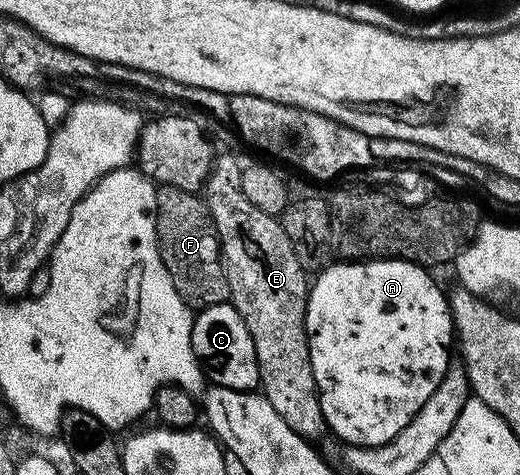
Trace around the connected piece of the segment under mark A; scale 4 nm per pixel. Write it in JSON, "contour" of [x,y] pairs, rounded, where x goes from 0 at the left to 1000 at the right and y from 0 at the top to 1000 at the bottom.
{"contour":[[[706,545],[702,549],[648,549],[621,560],[617,568],[602,581],[592,604],[588,623],[588,707],[592,709],[592,735],[596,737],[596,758],[600,760],[600,785],[608,794],[612,813],[612,834],[615,836],[615,861],[627,880],[627,897],[637,909],[644,907],[665,937],[683,941],[729,941],[769,903],[777,903],[808,869],[815,844],[838,827],[838,811],[858,789],[858,779],[865,773],[869,749],[865,749],[865,722],[875,720],[877,699],[873,693],[873,669],[865,663],[865,640],[860,615],[842,606],[842,596],[833,587],[829,573],[817,562],[804,560],[802,554],[787,554],[783,545]]]}

